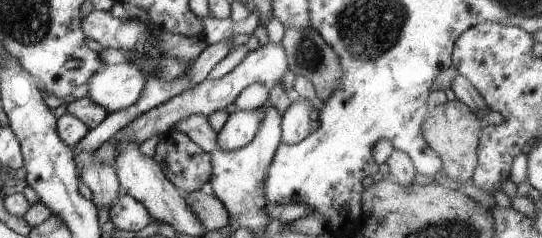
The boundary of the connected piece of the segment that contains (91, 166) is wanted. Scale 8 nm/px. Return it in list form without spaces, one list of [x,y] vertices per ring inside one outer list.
[[[83,151],[76,156],[80,180],[92,192],[91,200],[100,208],[110,209],[112,202],[122,195],[116,170],[96,160],[96,151]]]

